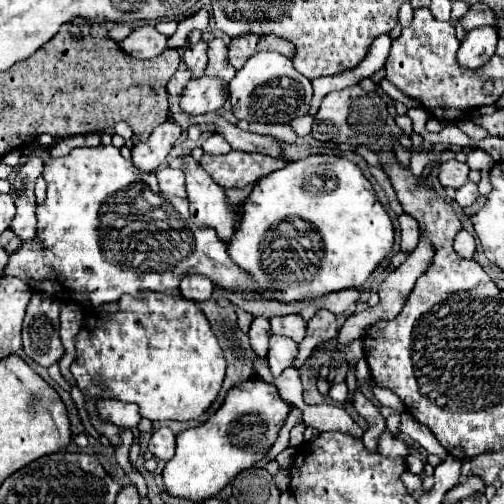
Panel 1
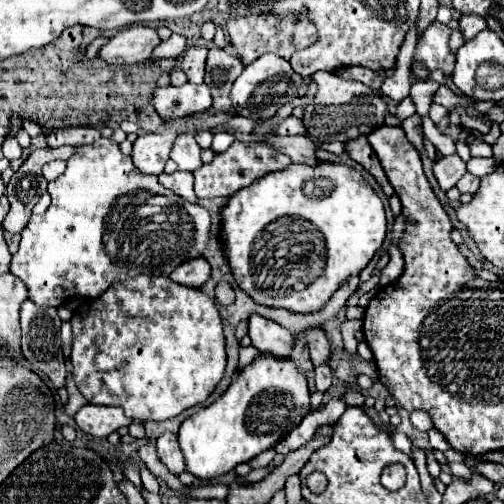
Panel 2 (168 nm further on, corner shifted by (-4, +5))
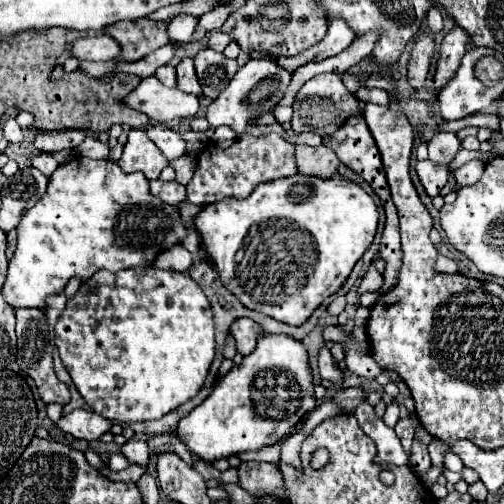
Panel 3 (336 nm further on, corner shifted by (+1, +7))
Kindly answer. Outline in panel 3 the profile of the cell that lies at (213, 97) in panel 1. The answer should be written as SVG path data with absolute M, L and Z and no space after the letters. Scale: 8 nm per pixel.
M149 76L123 98L129 108L147 114L151 120L169 122L173 118L193 118L199 110L199 98L179 92L177 88L167 88Z

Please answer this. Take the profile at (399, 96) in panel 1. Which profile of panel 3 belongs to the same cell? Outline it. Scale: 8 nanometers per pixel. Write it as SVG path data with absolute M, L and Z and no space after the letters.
M441 132L427 142L427 146L429 146L429 160L433 164L449 166L461 148L461 142L455 133Z

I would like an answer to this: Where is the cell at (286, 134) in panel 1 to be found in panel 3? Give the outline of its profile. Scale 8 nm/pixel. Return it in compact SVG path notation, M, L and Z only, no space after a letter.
M211 48L199 50L193 60L199 84L203 88L203 96L209 96L213 100L221 94L221 90L231 82L231 78L239 70L237 60L229 60L227 56Z

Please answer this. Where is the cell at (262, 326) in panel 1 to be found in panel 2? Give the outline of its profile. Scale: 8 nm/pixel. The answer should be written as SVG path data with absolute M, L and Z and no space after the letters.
M252 314L248 322L250 322L248 334L252 338L254 348L258 348L262 354L274 354L280 358L286 358L290 354L296 338L290 336L290 332L284 326L258 314Z

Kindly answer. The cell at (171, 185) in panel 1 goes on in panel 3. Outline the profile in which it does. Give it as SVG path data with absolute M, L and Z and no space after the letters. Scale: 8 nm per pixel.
M151 180L151 194L163 200L165 204L177 206L179 202L185 200L185 186L177 182L161 182L161 180Z

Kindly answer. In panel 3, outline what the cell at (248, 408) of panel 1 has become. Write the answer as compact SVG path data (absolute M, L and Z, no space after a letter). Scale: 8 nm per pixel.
M261 334L257 338L257 348L249 356L245 356L239 366L233 366L223 378L219 378L213 392L179 420L177 436L189 448L189 452L195 452L205 462L213 462L219 458L235 456L239 452L259 450L263 446L275 444L277 438L281 438L289 428L301 422L313 408L313 374L305 346L287 334Z

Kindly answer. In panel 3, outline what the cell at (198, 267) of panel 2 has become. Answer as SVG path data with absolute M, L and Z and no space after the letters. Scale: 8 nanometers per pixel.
M175 244L175 246L167 248L165 252L161 252L153 260L153 266L155 268L175 270L175 272L187 272L191 268L191 264L193 264L193 256L181 244Z

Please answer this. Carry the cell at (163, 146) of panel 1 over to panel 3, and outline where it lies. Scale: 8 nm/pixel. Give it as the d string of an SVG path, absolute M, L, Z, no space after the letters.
M131 130L129 142L125 144L123 156L117 164L125 174L143 172L147 180L155 180L161 170L169 166L169 160L159 148L155 148L155 144L151 144L151 140L147 140L145 130Z

